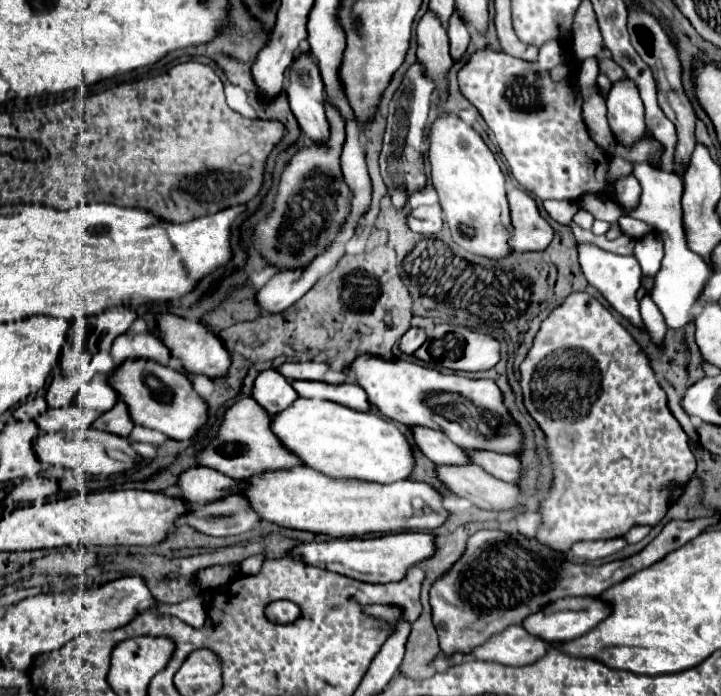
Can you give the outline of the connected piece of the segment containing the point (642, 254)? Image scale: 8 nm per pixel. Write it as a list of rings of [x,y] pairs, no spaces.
[[[648,234],[640,240],[636,240],[636,248],[634,248],[634,256],[638,258],[640,266],[642,266],[642,272],[646,276],[652,276],[660,270],[660,260],[664,256],[664,250],[662,250],[662,244],[660,240],[656,240],[658,236],[654,234]]]

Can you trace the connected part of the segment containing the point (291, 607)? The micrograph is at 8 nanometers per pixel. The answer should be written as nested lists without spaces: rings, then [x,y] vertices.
[[[274,602],[264,610],[264,614],[274,624],[290,624],[300,616],[300,606],[292,602]]]

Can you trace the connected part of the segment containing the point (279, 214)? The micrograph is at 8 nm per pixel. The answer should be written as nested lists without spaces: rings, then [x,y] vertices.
[[[328,96],[324,98],[324,108],[330,124],[328,140],[304,146],[288,160],[284,172],[280,174],[270,214],[252,228],[256,252],[266,260],[266,264],[276,266],[278,272],[306,268],[330,246],[334,236],[346,224],[350,212],[352,190],[346,186],[340,168],[340,152],[346,140],[346,120],[336,106],[330,104]]]

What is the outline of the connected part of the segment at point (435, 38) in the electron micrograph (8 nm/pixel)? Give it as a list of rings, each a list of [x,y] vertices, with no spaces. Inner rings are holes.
[[[426,12],[416,28],[418,36],[418,52],[416,56],[420,58],[420,64],[426,68],[428,76],[436,80],[438,84],[438,98],[446,98],[446,74],[450,66],[454,64],[450,56],[450,44],[448,44],[448,34],[444,26],[440,24],[440,18],[434,12]]]

